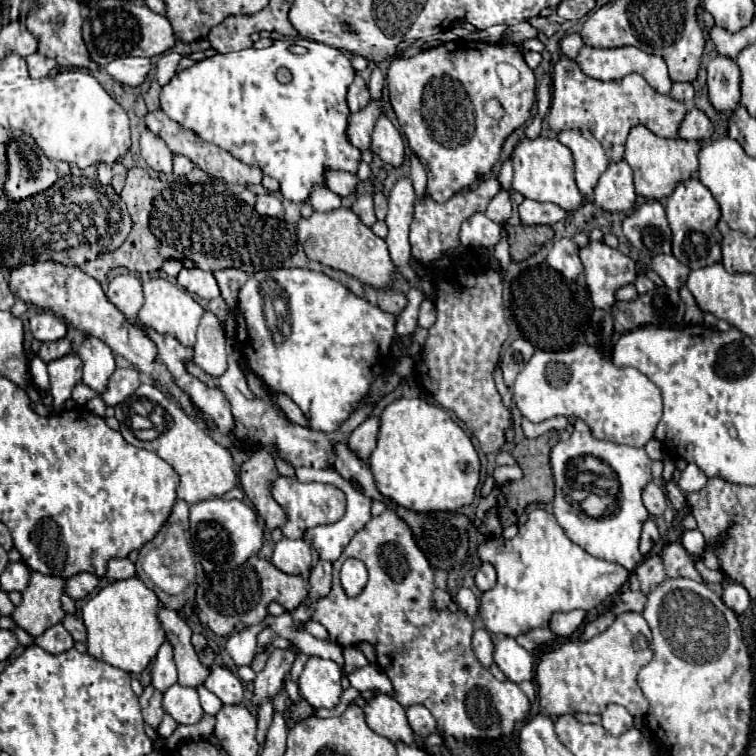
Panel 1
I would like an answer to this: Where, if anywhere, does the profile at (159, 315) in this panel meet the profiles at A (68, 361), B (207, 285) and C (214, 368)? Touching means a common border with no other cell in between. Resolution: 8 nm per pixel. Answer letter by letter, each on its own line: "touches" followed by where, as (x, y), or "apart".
A: apart
B: touches (184, 288)
C: touches (197, 328)

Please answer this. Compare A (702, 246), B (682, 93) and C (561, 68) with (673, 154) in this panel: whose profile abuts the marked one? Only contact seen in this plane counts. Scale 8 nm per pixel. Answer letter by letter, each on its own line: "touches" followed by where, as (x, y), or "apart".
A: touches (678, 183)
B: apart
C: touches (648, 130)

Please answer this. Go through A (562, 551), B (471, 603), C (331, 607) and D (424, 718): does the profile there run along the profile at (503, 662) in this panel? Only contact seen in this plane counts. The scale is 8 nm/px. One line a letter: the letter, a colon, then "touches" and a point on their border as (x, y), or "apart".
A: touches (506, 636)
B: apart
C: touches (512, 681)
D: apart

